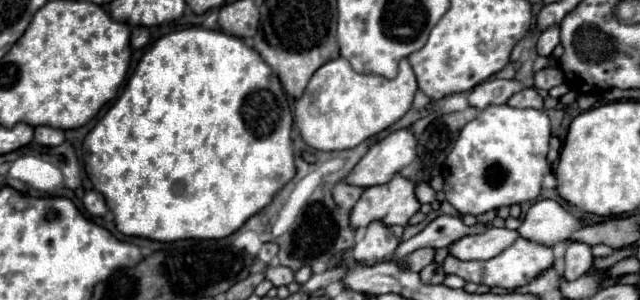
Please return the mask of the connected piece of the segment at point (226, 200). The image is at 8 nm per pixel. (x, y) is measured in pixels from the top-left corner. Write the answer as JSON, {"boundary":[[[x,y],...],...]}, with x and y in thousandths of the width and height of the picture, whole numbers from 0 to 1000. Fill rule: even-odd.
{"boundary":[[[302,87],[292,100],[267,107],[248,127],[236,167],[227,173],[220,207],[214,213],[208,253],[202,260],[192,313],[183,340],[170,360],[170,373],[155,400],[155,413],[136,447],[130,467],[130,533],[133,573],[145,607],[148,633],[164,653],[170,700],[180,720],[180,753],[195,787],[220,787],[245,807],[273,807],[289,793],[305,800],[342,800],[364,773],[370,773],[395,713],[411,700],[427,653],[461,587],[461,540],[458,540],[458,473],[455,473],[455,420],[458,387],[452,367],[448,333],[439,320],[433,327],[420,300],[423,227],[408,200],[408,187],[380,147],[380,133],[367,120],[355,120],[342,100],[323,100],[314,87]]]}

